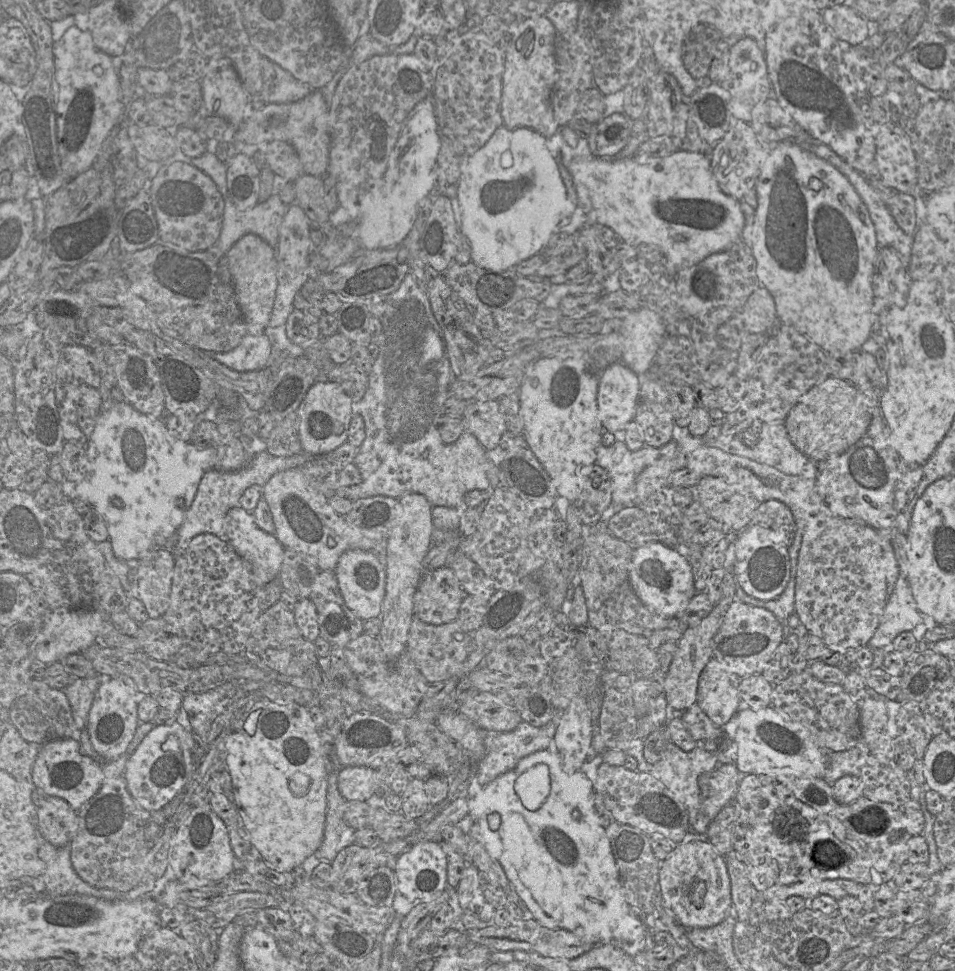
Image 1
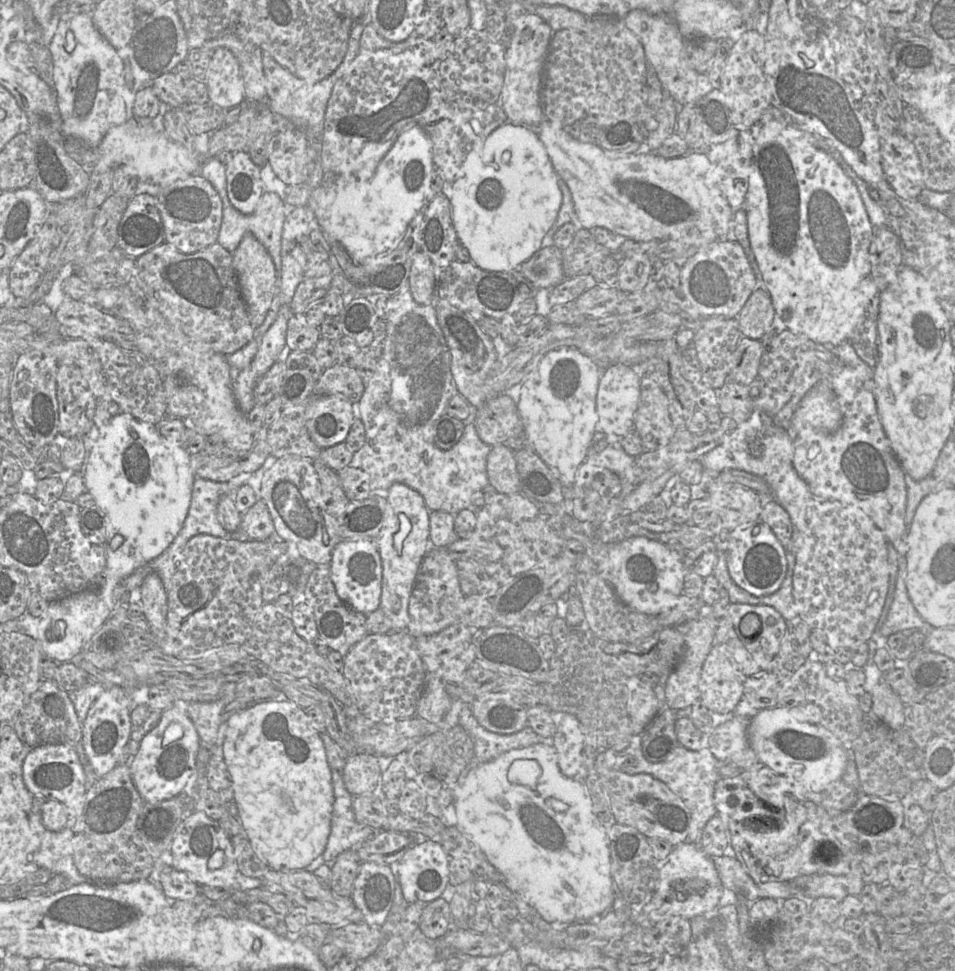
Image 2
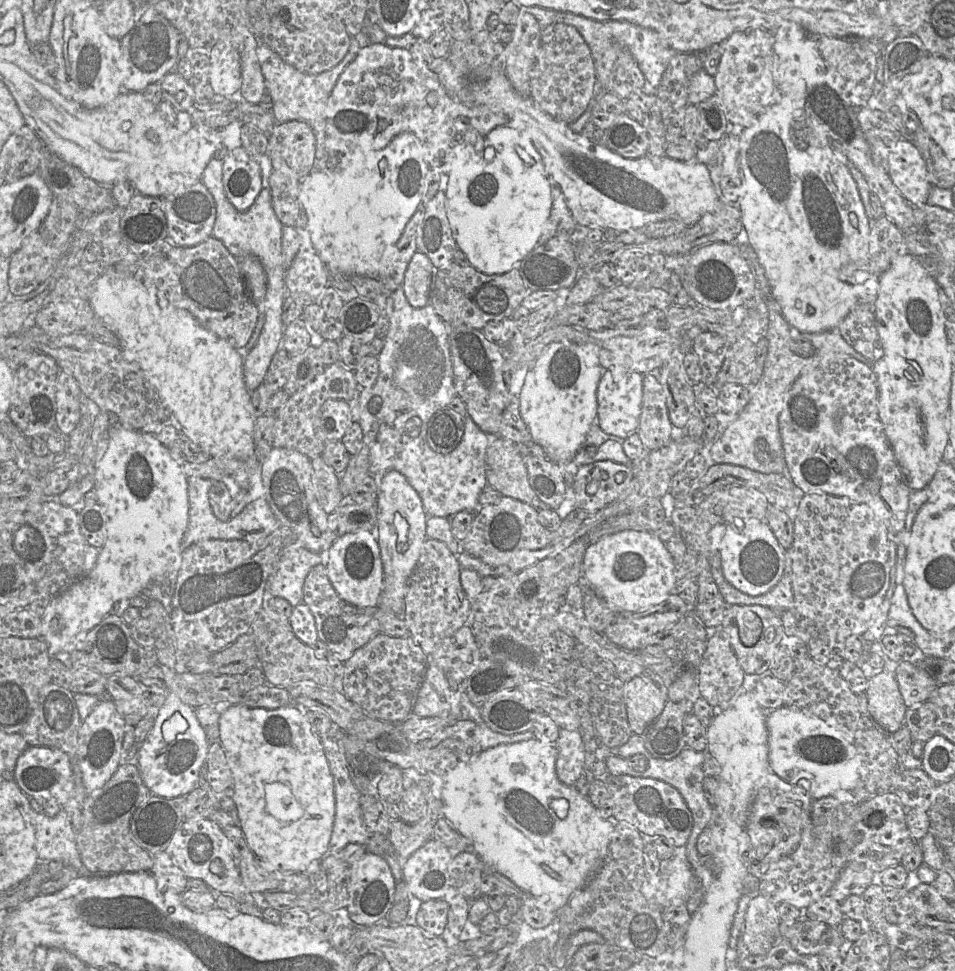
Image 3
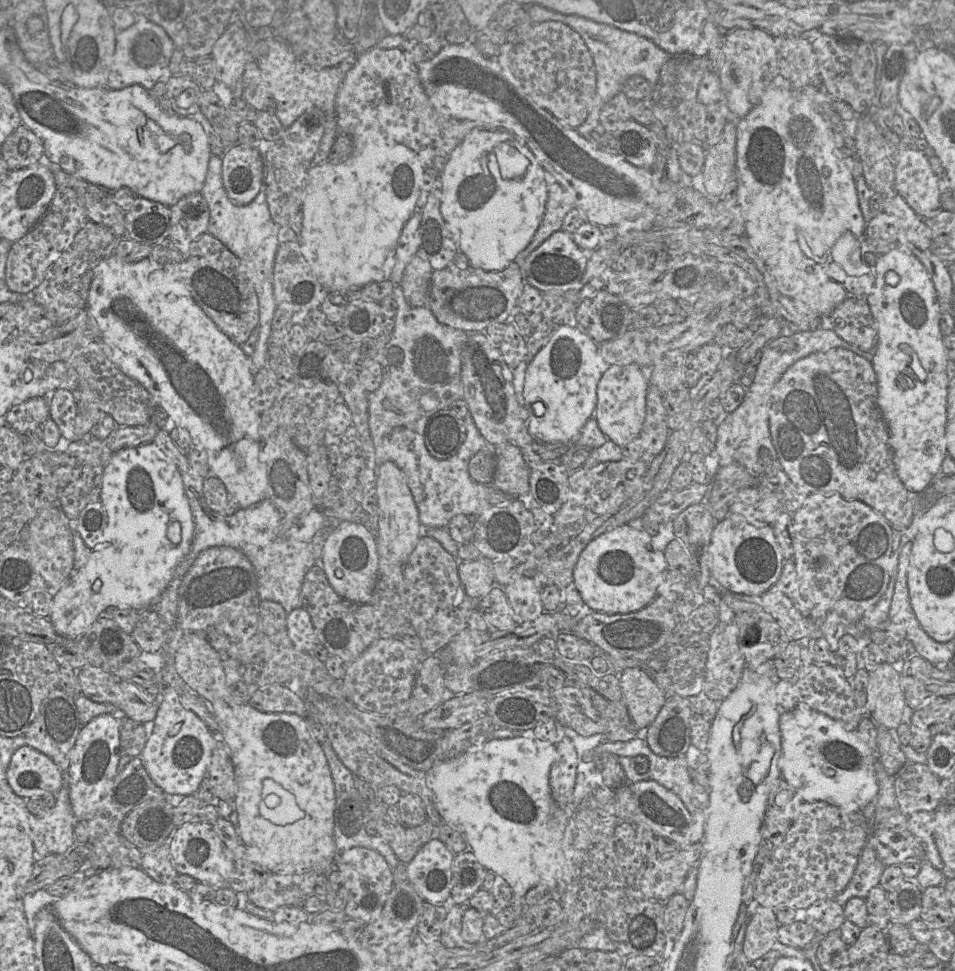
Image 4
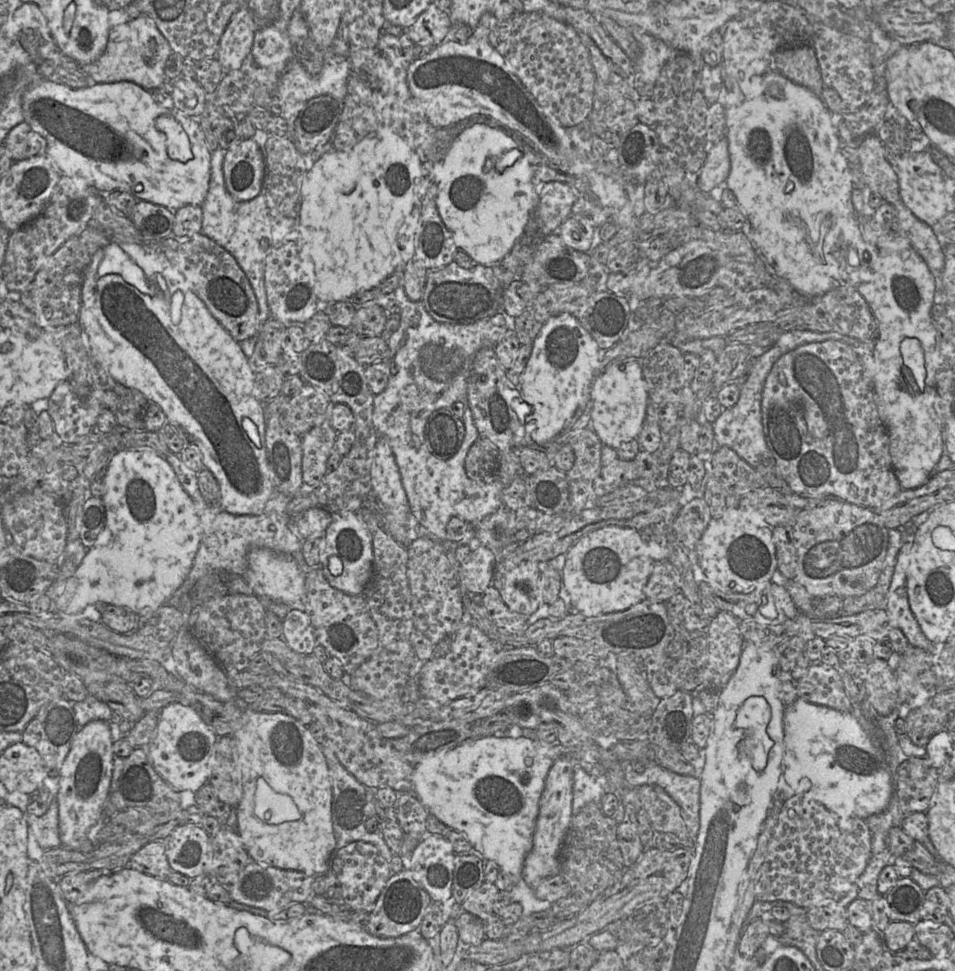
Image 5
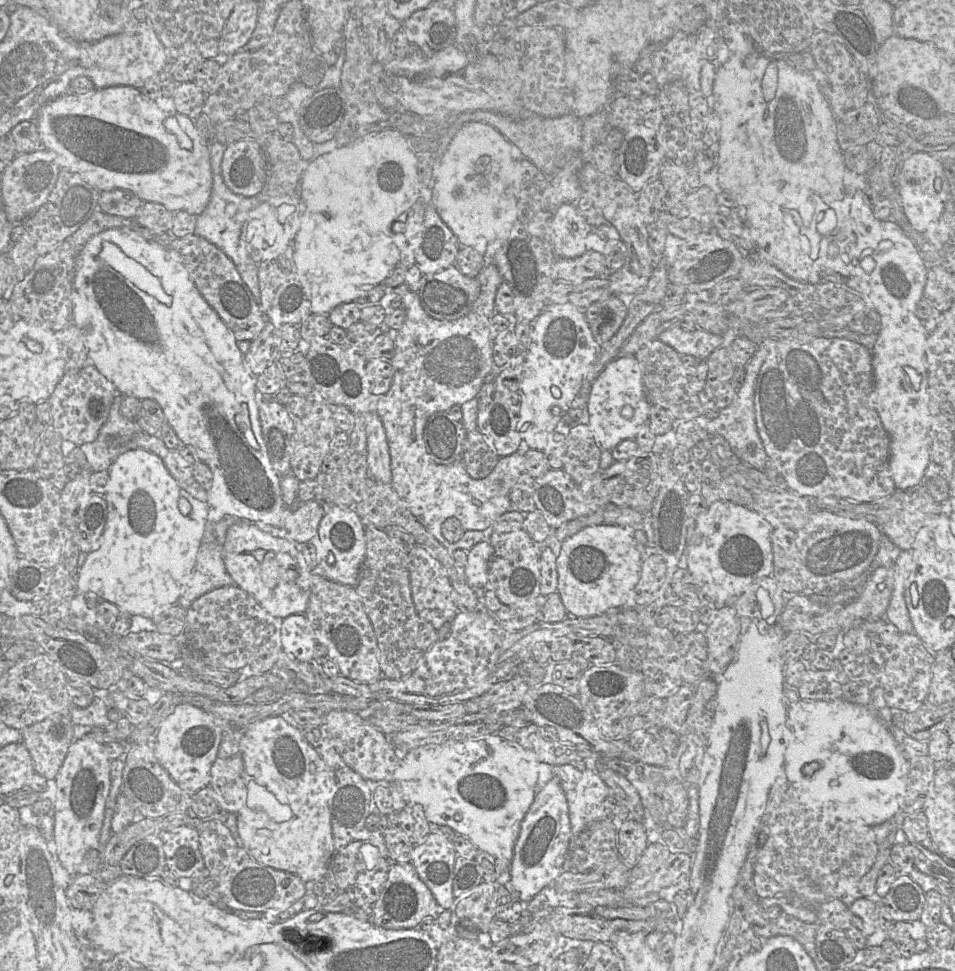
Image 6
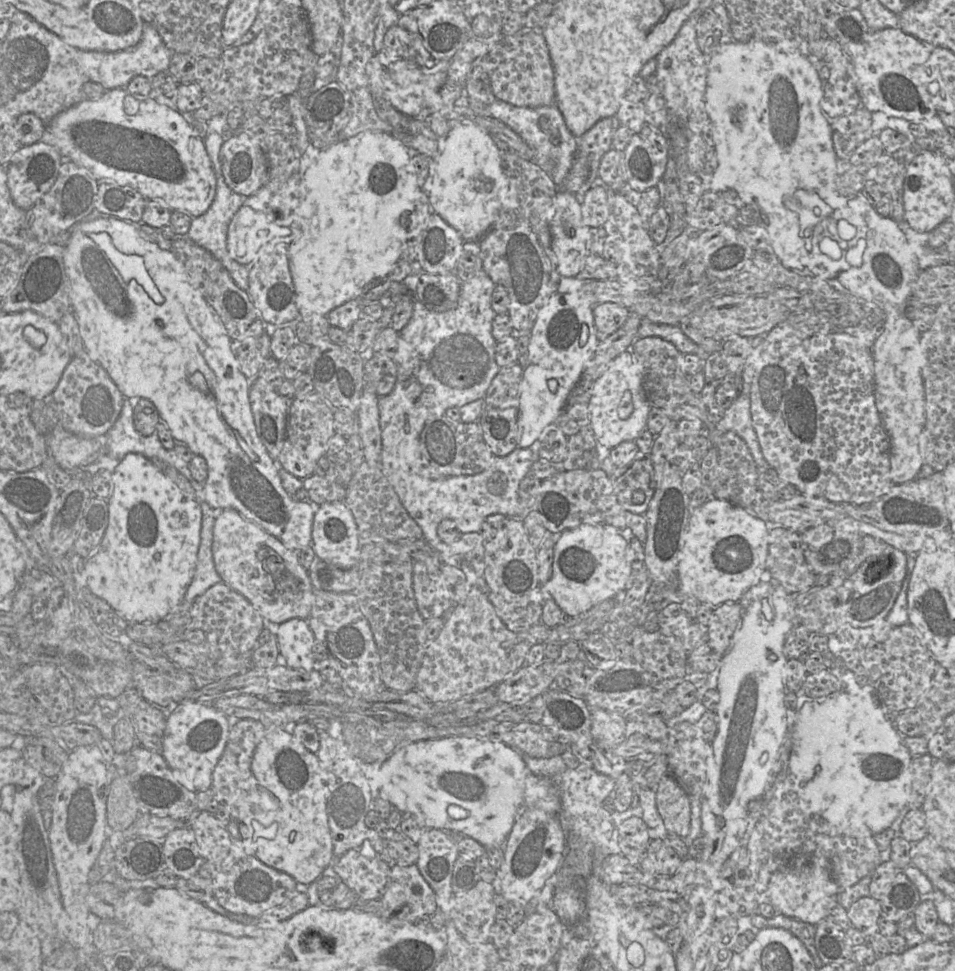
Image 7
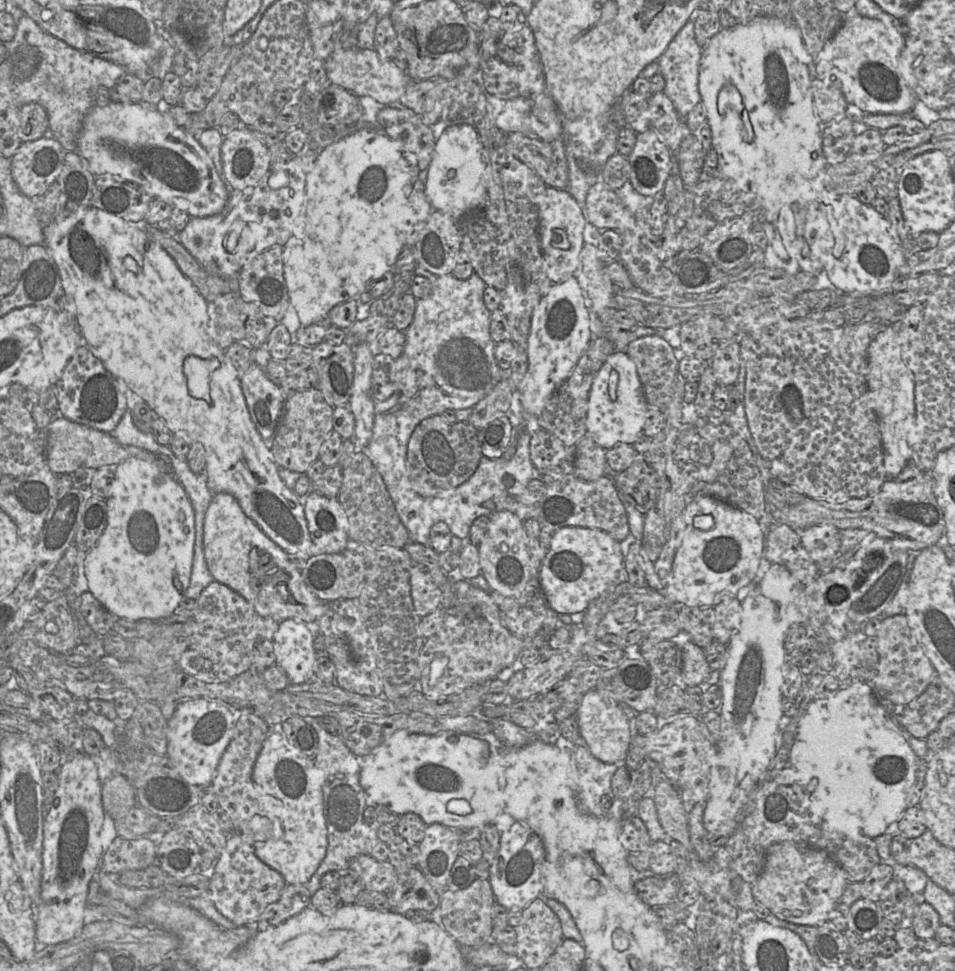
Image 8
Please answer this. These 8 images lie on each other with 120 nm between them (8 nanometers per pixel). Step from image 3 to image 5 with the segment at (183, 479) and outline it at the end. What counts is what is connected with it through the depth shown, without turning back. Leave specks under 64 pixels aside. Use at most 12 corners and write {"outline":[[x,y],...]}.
{"outline":[[114,453],[106,525],[53,600],[147,615],[186,580],[200,519],[165,456]]}

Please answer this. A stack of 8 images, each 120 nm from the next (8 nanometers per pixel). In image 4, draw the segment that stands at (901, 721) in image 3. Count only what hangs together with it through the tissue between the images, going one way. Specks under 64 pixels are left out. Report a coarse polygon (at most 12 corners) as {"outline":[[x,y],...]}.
{"outline":[[884,662],[869,672],[866,713],[878,725],[903,722],[900,673]]}

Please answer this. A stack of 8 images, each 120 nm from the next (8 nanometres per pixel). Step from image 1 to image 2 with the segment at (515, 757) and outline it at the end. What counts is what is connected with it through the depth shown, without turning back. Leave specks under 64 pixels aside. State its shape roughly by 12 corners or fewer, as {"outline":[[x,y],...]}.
{"outline":[[459,701],[459,724],[474,755],[468,772],[513,749],[544,743],[529,726],[513,734],[482,727],[470,704]]}

